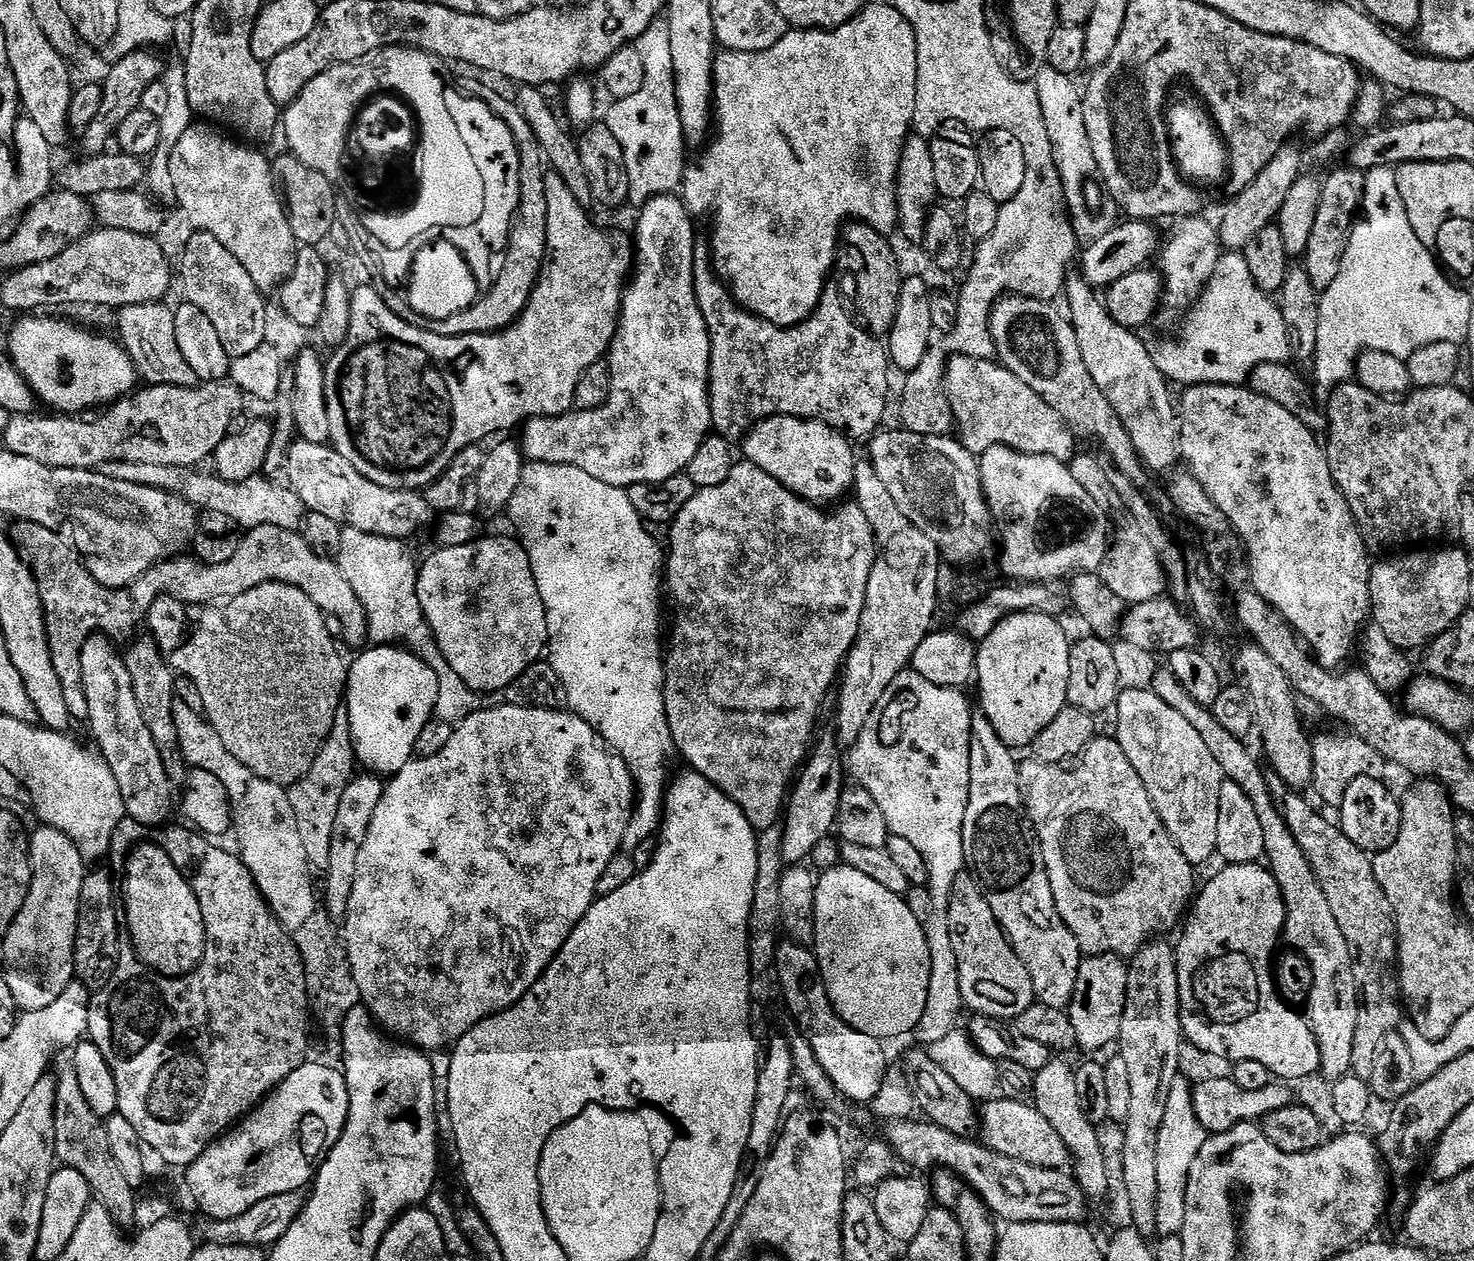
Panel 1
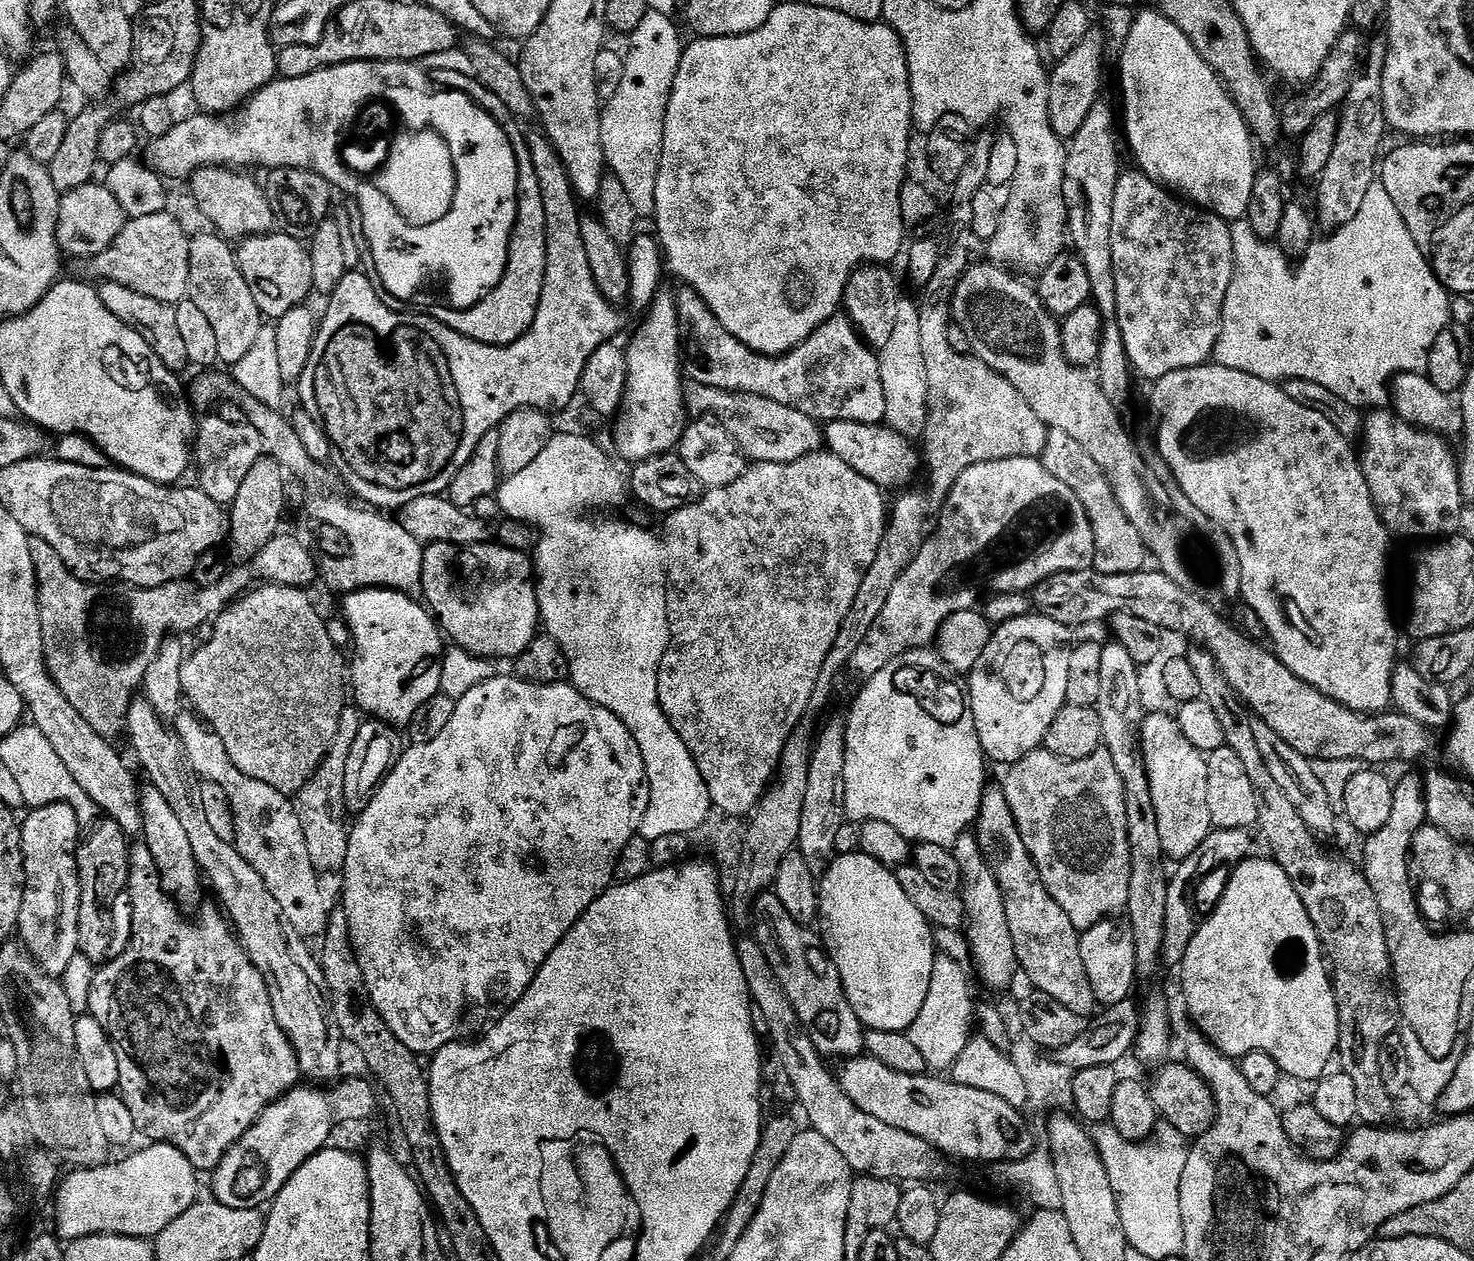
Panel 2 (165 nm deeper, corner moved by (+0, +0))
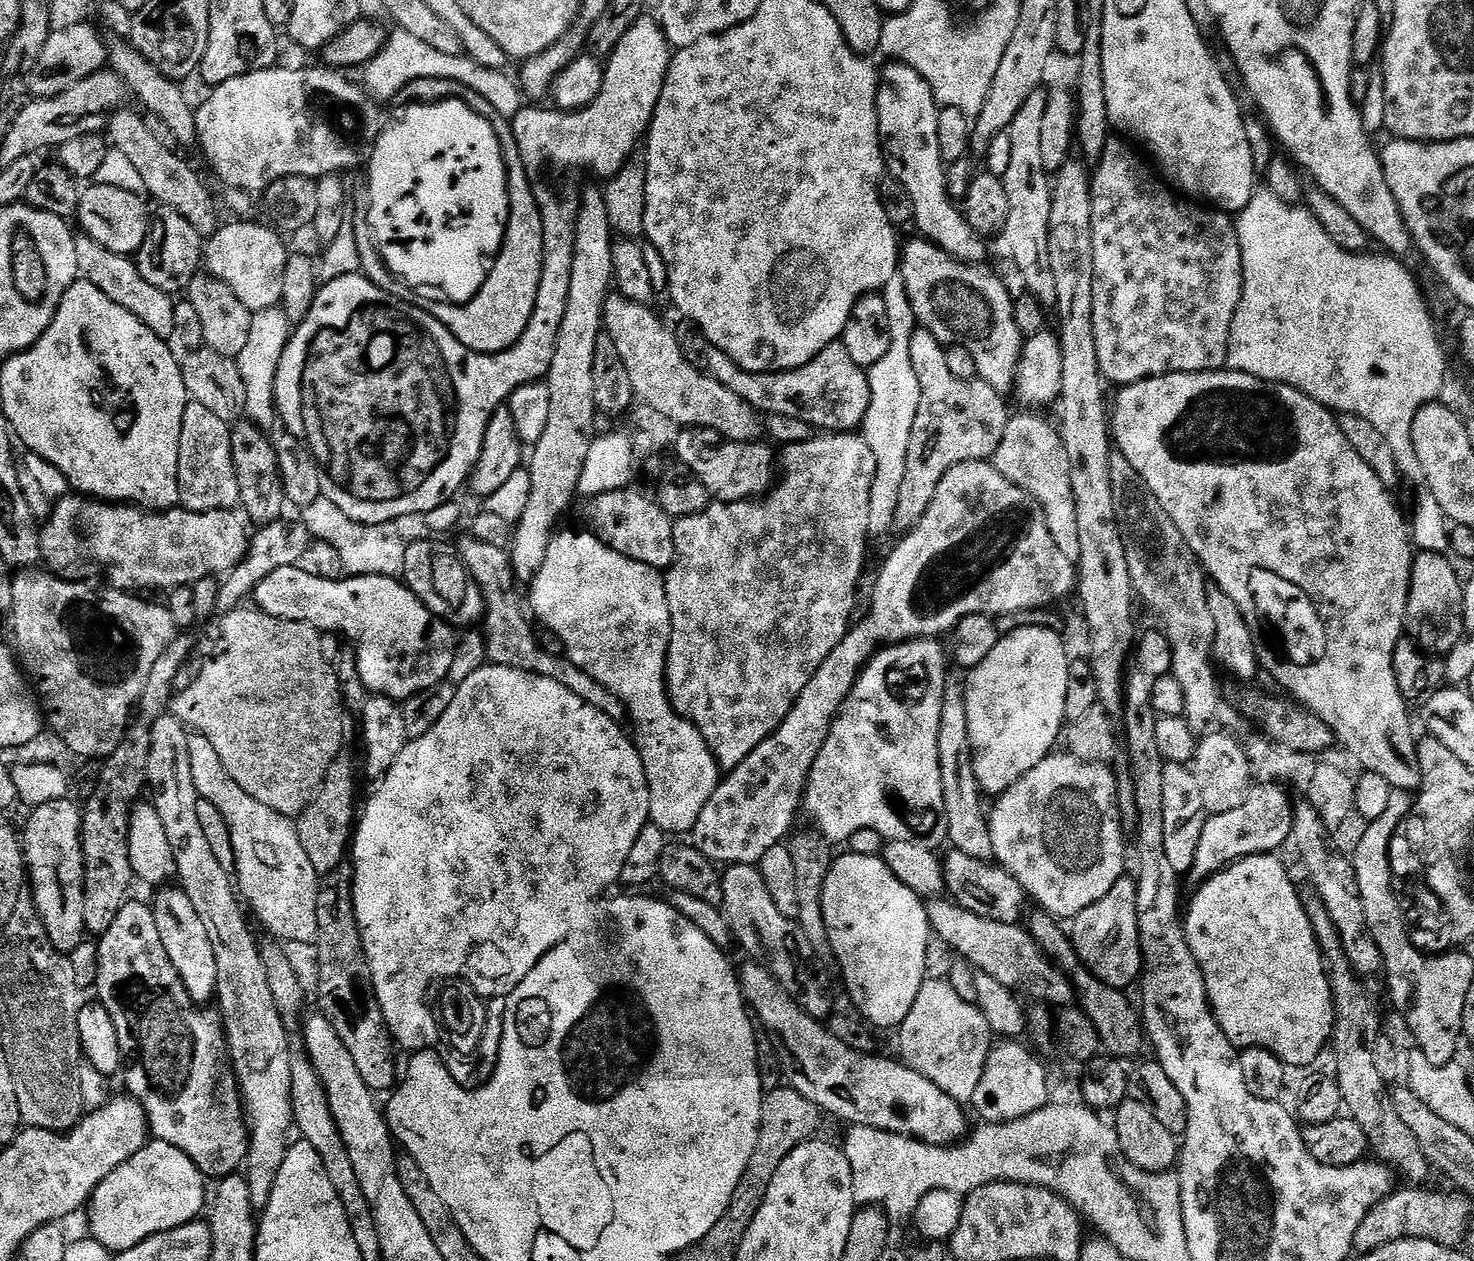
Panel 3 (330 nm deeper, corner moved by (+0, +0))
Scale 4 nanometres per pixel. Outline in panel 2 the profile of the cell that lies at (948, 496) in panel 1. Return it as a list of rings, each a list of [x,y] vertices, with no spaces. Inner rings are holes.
[[[845,420],[829,421],[824,428],[825,445],[830,453],[852,470],[857,470],[864,478],[870,478],[882,490],[898,488],[904,490],[913,483],[912,479],[922,472],[922,456],[911,439],[898,434],[893,428],[884,424],[866,424],[846,422]]]

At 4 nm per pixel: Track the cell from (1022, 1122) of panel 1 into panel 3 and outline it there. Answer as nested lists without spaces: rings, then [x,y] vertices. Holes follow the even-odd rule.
[[[751,958],[738,968],[740,991],[749,1007],[758,1012],[762,1022],[788,1055],[786,1080],[791,1087],[810,1098],[821,1113],[845,1120],[845,1125],[861,1124],[903,1136],[913,1136],[927,1144],[959,1144],[970,1131],[965,1105],[938,1090],[930,1078],[918,1074],[899,1059],[887,1060],[881,1054],[850,1050],[838,1042],[821,1021],[802,1010],[799,1000],[791,996],[770,974],[770,970]]]

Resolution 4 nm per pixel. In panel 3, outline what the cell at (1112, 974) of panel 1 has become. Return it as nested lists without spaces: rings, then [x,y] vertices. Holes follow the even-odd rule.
[[[1126,874],[1106,894],[1106,898],[1098,898],[1094,906],[1086,906],[1082,914],[1078,914],[1070,924],[1070,935],[1072,944],[1076,948],[1084,967],[1092,975],[1097,976],[1106,986],[1128,990],[1128,987],[1135,985],[1141,979],[1144,971],[1144,955],[1140,949],[1140,935],[1138,934],[1138,914],[1136,913],[1136,881],[1131,875]]]

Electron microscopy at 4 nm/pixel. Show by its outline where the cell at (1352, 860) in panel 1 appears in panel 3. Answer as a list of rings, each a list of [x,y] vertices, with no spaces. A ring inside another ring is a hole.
[[[1319,898],[1304,900],[1304,909],[1310,918],[1310,926],[1316,935],[1320,952],[1326,961],[1328,983],[1332,985],[1332,1003],[1336,1006],[1336,1026],[1332,1030],[1330,1052],[1336,1055],[1336,1072],[1334,1079],[1340,1087],[1347,1115],[1358,1126],[1362,1126],[1362,1134],[1366,1134],[1371,1155],[1379,1163],[1404,1171],[1405,1181],[1424,1182],[1430,1173],[1430,1165],[1426,1154],[1422,1154],[1422,1146],[1418,1146],[1418,1138],[1414,1138],[1414,1130],[1398,1118],[1398,1110],[1394,1110],[1392,1093],[1389,1085],[1382,1082],[1374,1063],[1374,1046],[1382,1034],[1380,1028],[1380,1008],[1376,1000],[1364,989],[1365,981],[1357,976],[1342,946],[1342,938]]]

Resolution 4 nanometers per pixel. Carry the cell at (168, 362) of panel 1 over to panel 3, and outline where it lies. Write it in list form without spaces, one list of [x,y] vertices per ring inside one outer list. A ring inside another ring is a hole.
[[[83,234],[76,236],[76,249],[78,250],[78,270],[83,279],[94,282],[94,286],[98,286],[98,290],[102,290],[106,298],[118,302],[122,310],[130,310],[130,314],[134,314],[138,322],[154,330],[154,334],[165,338],[177,335],[174,324],[177,301],[169,293],[158,290],[158,286],[150,286],[150,282],[146,282],[146,278],[138,270],[132,256],[114,254],[114,250],[106,250],[106,246]]]

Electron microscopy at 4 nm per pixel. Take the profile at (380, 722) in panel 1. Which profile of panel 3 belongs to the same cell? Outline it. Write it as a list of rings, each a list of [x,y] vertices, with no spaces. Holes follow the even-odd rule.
[[[282,566],[282,570],[274,570],[274,574],[258,582],[254,604],[274,618],[313,624],[321,633],[348,635],[356,643],[358,674],[369,693],[403,702],[448,680],[458,643],[458,637],[452,633],[453,625],[439,620],[399,579],[390,576],[343,579],[327,580],[307,572],[304,566]]]

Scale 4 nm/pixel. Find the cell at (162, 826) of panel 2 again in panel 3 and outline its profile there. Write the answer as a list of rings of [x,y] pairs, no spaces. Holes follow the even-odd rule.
[[[164,886],[159,889],[160,892],[156,896],[156,904],[151,905],[152,913],[154,914],[154,922],[158,926],[158,935],[162,937],[162,946],[166,946],[166,954],[170,954],[170,962],[174,962],[174,970],[178,970],[178,974],[182,978],[182,982],[186,986],[186,990],[190,994],[190,998],[196,1001],[197,1005],[207,1005],[207,1000],[210,1001],[216,994],[216,983],[218,982],[218,961],[214,958],[214,942],[210,942],[210,934],[206,931],[206,925],[202,923],[202,917],[198,914],[198,910],[194,910],[194,902],[190,902],[190,894],[186,894],[180,886]]]

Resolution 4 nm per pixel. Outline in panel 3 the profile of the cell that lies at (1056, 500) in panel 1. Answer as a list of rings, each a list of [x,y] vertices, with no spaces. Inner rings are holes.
[[[986,460],[962,462],[946,473],[934,490],[930,510],[903,537],[904,540],[888,556],[880,568],[876,589],[872,592],[872,609],[865,620],[857,619],[849,628],[846,638],[830,650],[830,658],[818,666],[818,674],[810,678],[806,690],[798,694],[798,702],[786,714],[782,726],[762,742],[738,767],[721,779],[710,802],[702,806],[698,822],[692,827],[690,843],[717,866],[729,864],[759,865],[762,854],[770,846],[785,843],[793,835],[796,815],[801,815],[804,791],[808,789],[808,776],[814,762],[832,729],[832,723],[852,693],[856,679],[868,661],[885,646],[905,644],[908,640],[940,638],[951,633],[962,618],[982,614],[999,618],[1022,610],[1048,608],[1055,600],[1073,595],[1078,584],[1078,568],[1068,561],[1068,552],[1056,545],[1048,529],[1042,506],[1026,490],[1014,486],[997,470],[995,463]]]

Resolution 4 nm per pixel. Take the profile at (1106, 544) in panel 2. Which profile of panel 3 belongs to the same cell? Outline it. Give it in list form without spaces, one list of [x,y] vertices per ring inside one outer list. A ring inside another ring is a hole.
[[[1040,414],[1024,415],[1028,416],[1013,415],[1009,419],[994,463],[1004,477],[1014,482],[1014,486],[1026,490],[1026,494],[1030,494],[1038,501],[1046,514],[1048,529],[1054,534],[1056,545],[1064,550],[1069,547],[1068,536],[1070,540],[1070,524],[1064,519],[1067,516],[1069,519],[1070,514],[1076,511],[1070,480],[1070,458],[1066,454],[1066,446],[1055,423],[1047,424]]]

